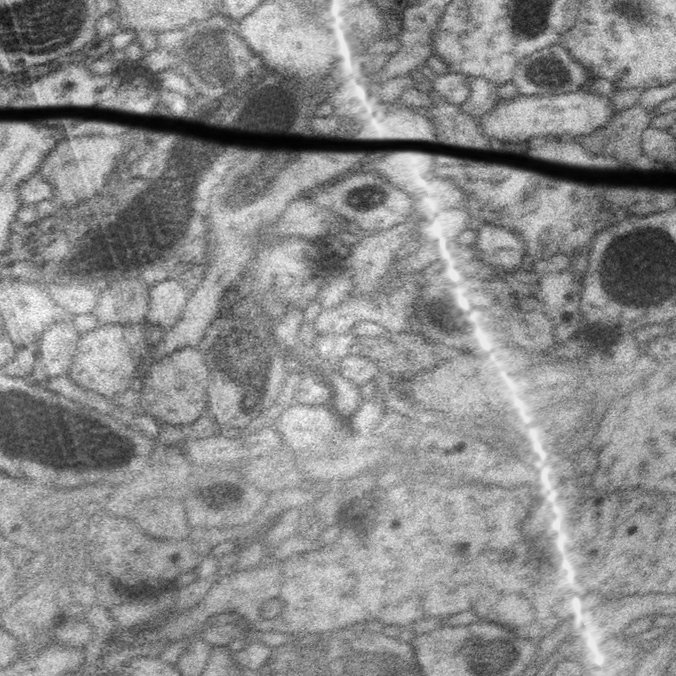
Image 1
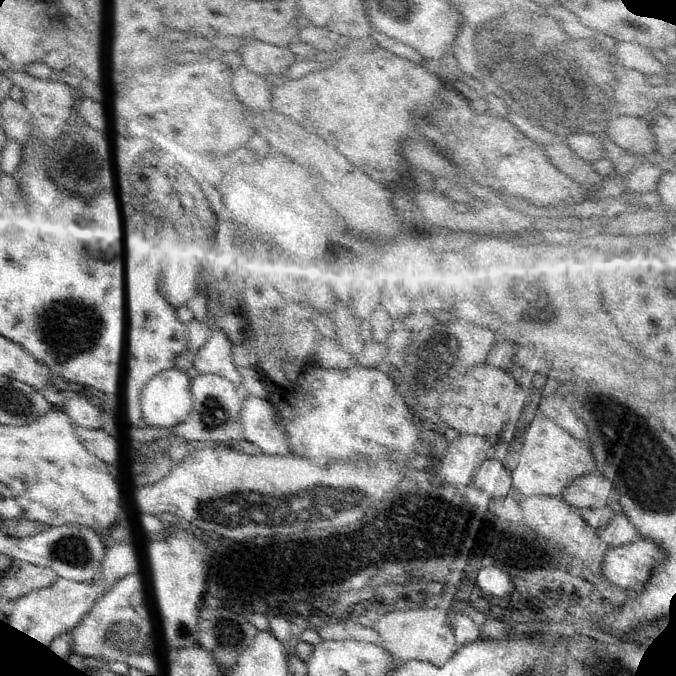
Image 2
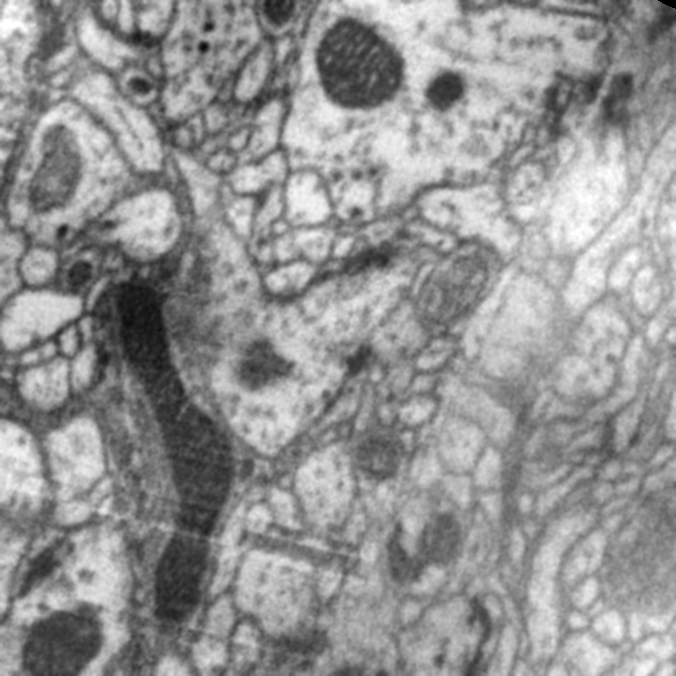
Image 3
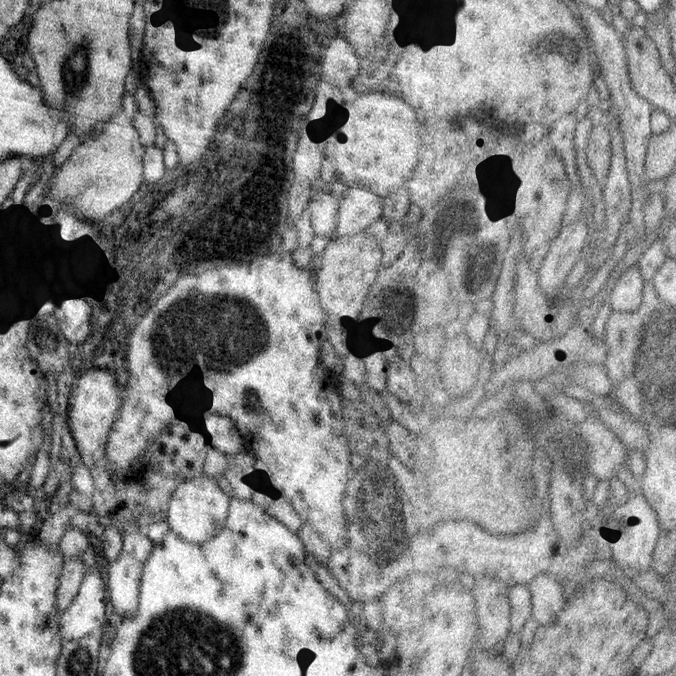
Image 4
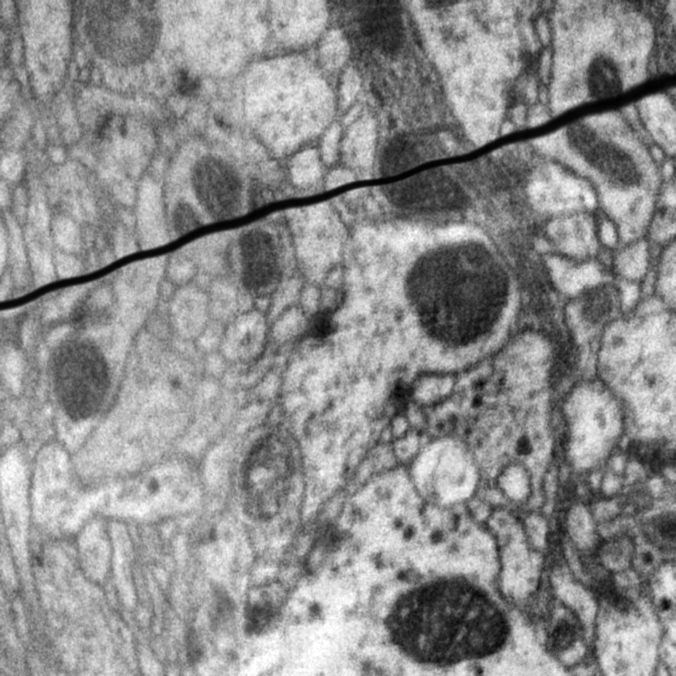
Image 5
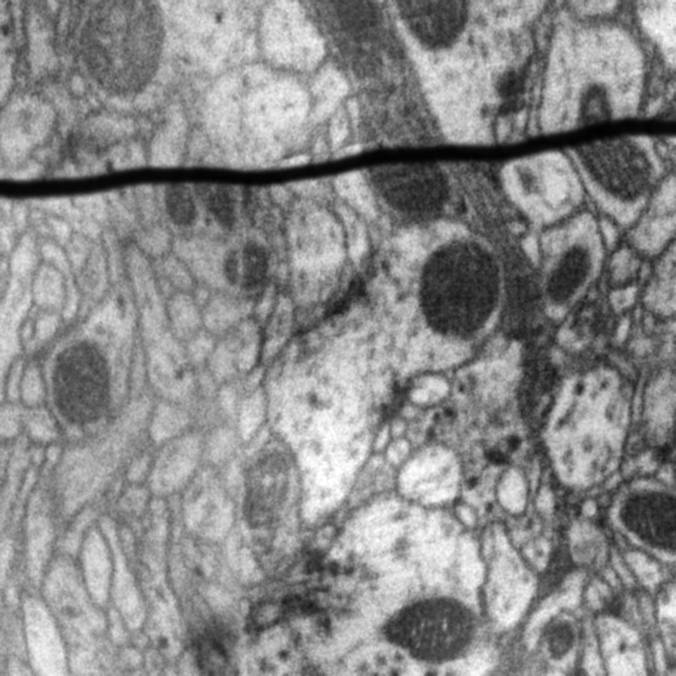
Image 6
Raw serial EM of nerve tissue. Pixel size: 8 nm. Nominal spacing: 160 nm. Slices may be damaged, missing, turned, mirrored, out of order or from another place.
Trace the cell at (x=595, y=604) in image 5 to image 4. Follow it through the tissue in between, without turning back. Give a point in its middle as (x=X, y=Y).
(x=85, y=614)

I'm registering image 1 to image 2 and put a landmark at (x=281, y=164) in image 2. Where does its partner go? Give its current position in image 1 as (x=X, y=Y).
(x=481, y=450)

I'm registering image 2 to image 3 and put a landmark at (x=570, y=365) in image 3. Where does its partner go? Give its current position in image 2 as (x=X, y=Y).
(x=342, y=135)

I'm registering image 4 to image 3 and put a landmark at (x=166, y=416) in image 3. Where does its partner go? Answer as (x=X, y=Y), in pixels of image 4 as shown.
(x=176, y=238)

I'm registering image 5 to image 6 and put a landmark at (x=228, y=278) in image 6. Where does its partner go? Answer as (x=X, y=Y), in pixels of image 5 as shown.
(x=225, y=282)

